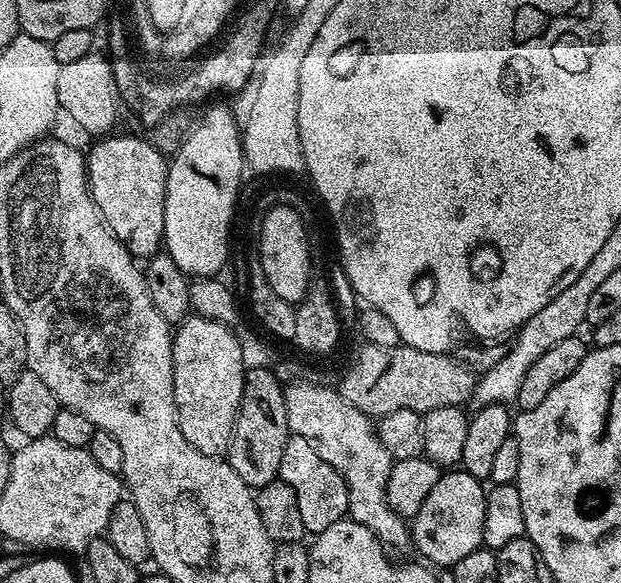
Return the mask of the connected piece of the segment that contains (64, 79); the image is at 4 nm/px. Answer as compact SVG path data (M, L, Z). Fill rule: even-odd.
M94 52L75 60L71 64L63 64L59 72L59 80L55 83L57 105L81 130L92 136L105 136L114 129L117 122L117 109L122 109L122 102L117 97L115 72L112 71L110 59L104 53Z

